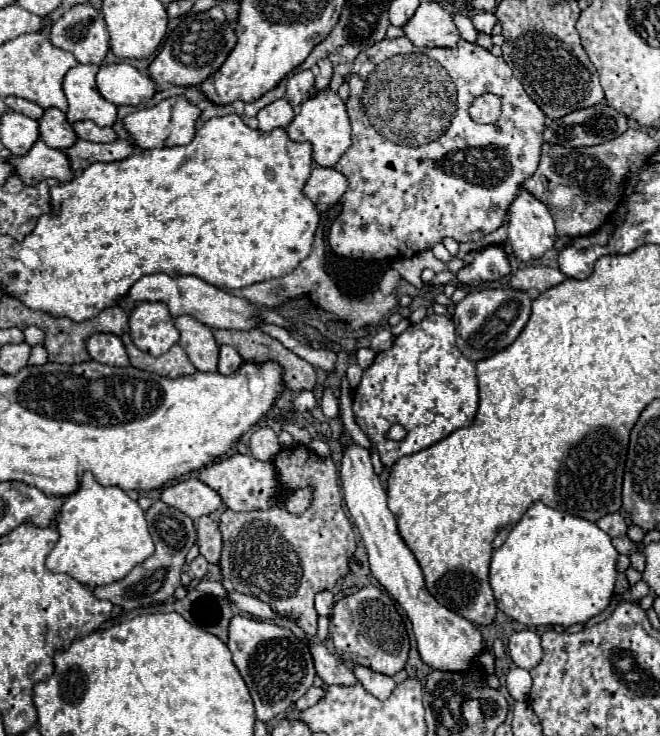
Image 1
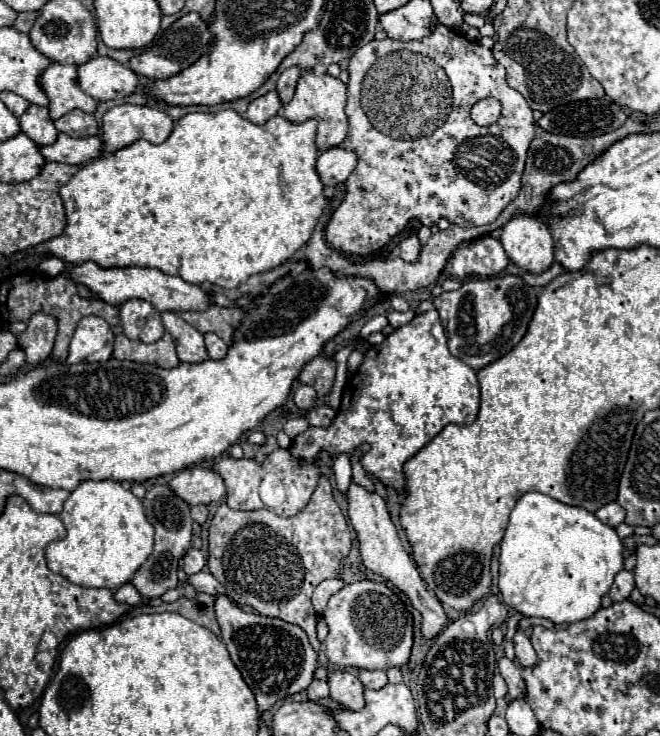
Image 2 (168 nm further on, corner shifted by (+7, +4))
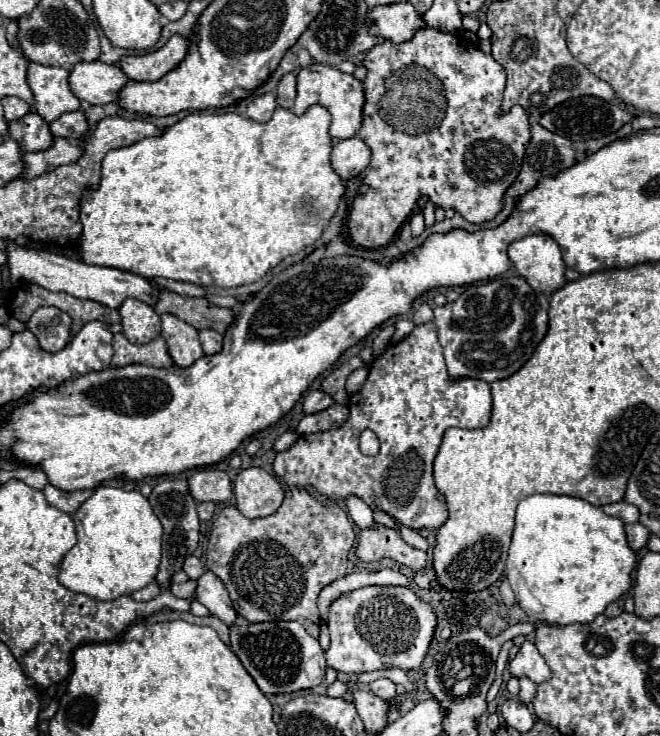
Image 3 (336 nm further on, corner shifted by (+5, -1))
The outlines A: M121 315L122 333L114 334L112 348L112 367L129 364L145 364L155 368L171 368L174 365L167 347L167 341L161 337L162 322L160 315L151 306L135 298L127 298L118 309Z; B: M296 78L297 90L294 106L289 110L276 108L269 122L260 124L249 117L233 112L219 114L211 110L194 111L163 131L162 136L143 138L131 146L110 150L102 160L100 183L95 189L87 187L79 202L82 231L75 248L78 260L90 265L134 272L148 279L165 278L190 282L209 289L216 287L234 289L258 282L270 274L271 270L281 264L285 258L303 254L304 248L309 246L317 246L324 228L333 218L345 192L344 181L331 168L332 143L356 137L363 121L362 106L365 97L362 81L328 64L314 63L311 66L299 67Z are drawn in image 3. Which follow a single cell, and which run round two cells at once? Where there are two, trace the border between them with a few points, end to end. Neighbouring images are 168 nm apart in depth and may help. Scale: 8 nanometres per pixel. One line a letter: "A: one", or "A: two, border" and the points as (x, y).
A: two, border (122, 332), (132, 343), (145, 343), (160, 335)
B: two, border (290, 111), (301, 115), (311, 105), (323, 107), (331, 117), (328, 134), (333, 141)

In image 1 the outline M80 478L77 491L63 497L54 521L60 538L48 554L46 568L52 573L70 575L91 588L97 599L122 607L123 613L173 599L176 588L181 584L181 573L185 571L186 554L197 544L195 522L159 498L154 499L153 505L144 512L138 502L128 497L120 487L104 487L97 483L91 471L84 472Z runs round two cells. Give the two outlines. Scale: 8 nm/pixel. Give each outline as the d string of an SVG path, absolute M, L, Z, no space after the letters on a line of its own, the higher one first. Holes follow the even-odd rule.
M91 471L84 472L80 478L77 491L63 497L57 520L54 521L60 538L52 552L48 554L45 565L52 573L70 575L89 588L109 585L126 577L135 565L151 557L155 550L154 544L148 530L145 512L136 500L128 497L127 492L120 487L100 485Z
M159 498L154 499L153 505L145 511L145 519L155 548L152 556L135 565L119 581L91 588L94 597L122 607L123 613L173 599L176 588L181 584L181 573L185 571L186 554L197 544L195 522L181 511L168 507Z

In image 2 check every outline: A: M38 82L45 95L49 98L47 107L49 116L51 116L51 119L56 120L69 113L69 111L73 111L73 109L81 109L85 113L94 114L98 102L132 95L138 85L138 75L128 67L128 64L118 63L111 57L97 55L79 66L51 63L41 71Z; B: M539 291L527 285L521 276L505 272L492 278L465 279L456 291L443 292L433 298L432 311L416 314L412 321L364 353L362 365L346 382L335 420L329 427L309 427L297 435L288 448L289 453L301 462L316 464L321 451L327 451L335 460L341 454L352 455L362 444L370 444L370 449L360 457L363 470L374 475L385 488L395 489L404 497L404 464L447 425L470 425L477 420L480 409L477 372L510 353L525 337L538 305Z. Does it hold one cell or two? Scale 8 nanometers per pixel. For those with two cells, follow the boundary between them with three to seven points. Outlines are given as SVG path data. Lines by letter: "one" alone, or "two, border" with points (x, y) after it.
A: two, border (77, 66), (76, 82), (78, 86), (97, 102)
B: two, border (434, 307), (444, 330), (448, 350), (476, 372)

